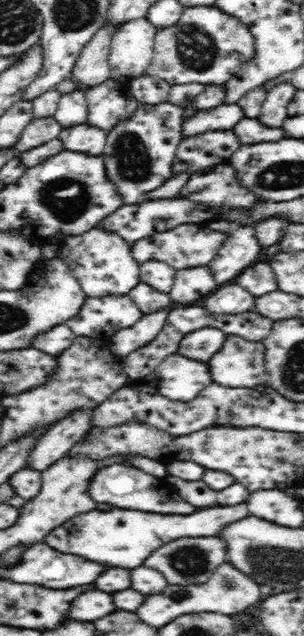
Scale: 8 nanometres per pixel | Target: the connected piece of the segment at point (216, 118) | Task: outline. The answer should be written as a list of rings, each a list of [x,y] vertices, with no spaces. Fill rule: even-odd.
[[[223,103],[207,111],[198,111],[182,123],[183,138],[193,138],[207,131],[225,131],[243,119],[243,110],[239,105]]]

